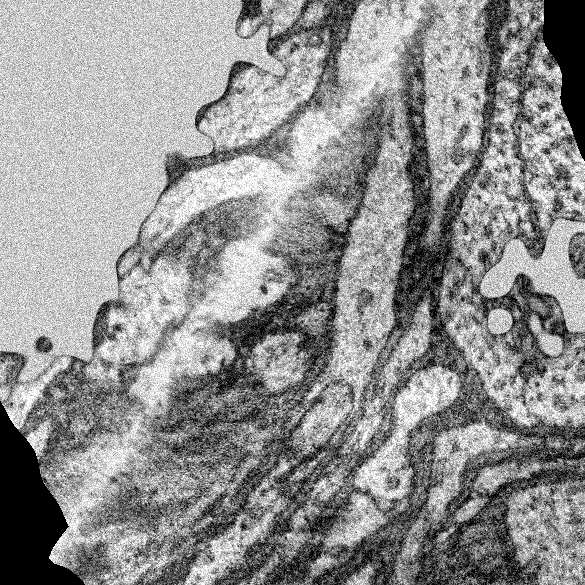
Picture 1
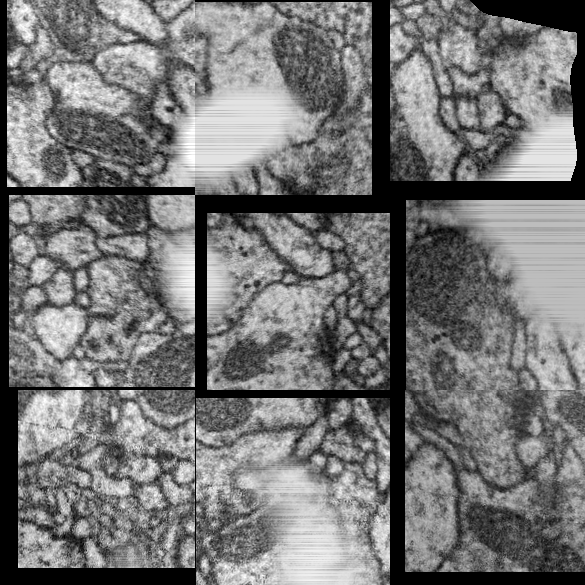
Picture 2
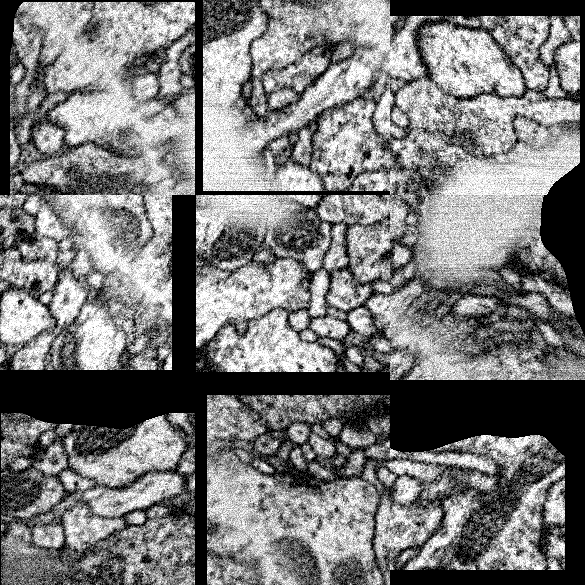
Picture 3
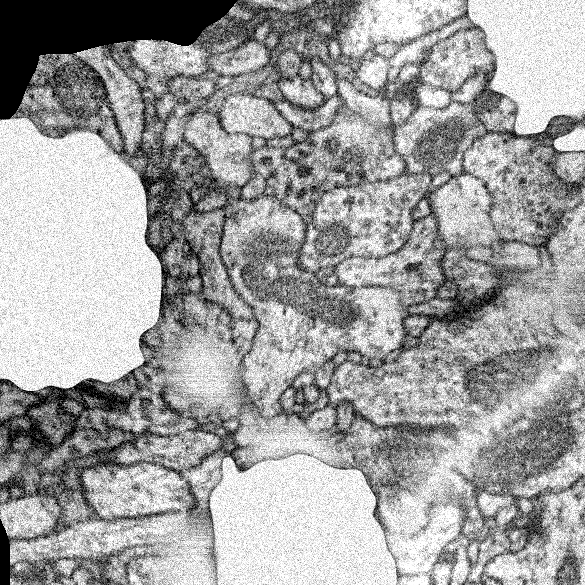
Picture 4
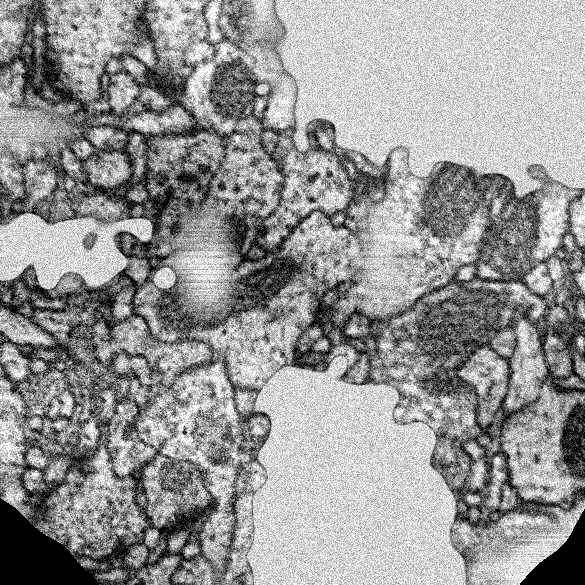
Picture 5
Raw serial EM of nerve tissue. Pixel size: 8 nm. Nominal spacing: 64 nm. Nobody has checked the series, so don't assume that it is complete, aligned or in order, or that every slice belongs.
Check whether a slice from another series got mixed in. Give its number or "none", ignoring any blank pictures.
1

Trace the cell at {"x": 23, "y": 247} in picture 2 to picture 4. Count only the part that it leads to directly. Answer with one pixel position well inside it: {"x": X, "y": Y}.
{"x": 373, "y": 73}

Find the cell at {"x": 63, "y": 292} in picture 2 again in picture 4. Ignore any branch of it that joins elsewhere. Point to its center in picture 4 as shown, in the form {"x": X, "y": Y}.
{"x": 301, "y": 92}

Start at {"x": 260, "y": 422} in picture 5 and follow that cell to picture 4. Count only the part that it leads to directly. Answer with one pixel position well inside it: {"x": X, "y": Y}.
{"x": 229, "y": 410}

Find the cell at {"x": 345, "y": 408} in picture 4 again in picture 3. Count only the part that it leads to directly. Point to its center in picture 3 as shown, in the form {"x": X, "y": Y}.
{"x": 268, "y": 444}

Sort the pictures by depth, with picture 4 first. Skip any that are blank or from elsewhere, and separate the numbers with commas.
4, 5, 3, 2

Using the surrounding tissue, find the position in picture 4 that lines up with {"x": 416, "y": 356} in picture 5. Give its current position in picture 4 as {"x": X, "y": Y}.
{"x": 366, "y": 464}

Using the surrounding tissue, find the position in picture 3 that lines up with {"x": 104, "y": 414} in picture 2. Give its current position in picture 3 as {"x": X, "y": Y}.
{"x": 116, "y": 290}

